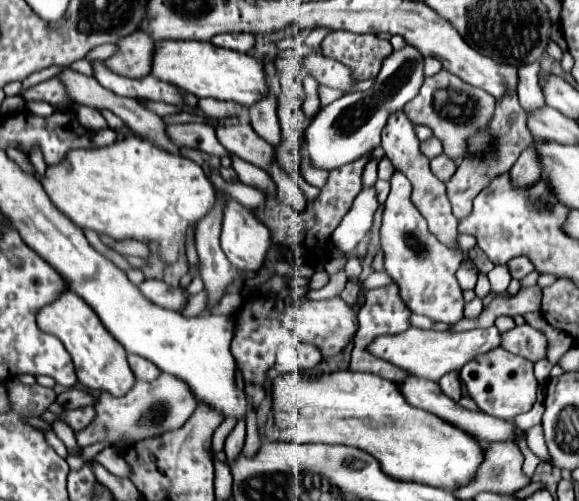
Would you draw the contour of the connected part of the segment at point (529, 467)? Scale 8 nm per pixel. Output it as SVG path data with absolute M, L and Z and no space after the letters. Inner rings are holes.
M525 434L521 436L521 442L517 442L517 444L519 444L519 448L521 448L523 456L525 456L525 462L523 462L525 476L527 476L527 478L533 478L533 472L535 472L537 464L539 464L539 458L527 448L527 444L525 444Z

